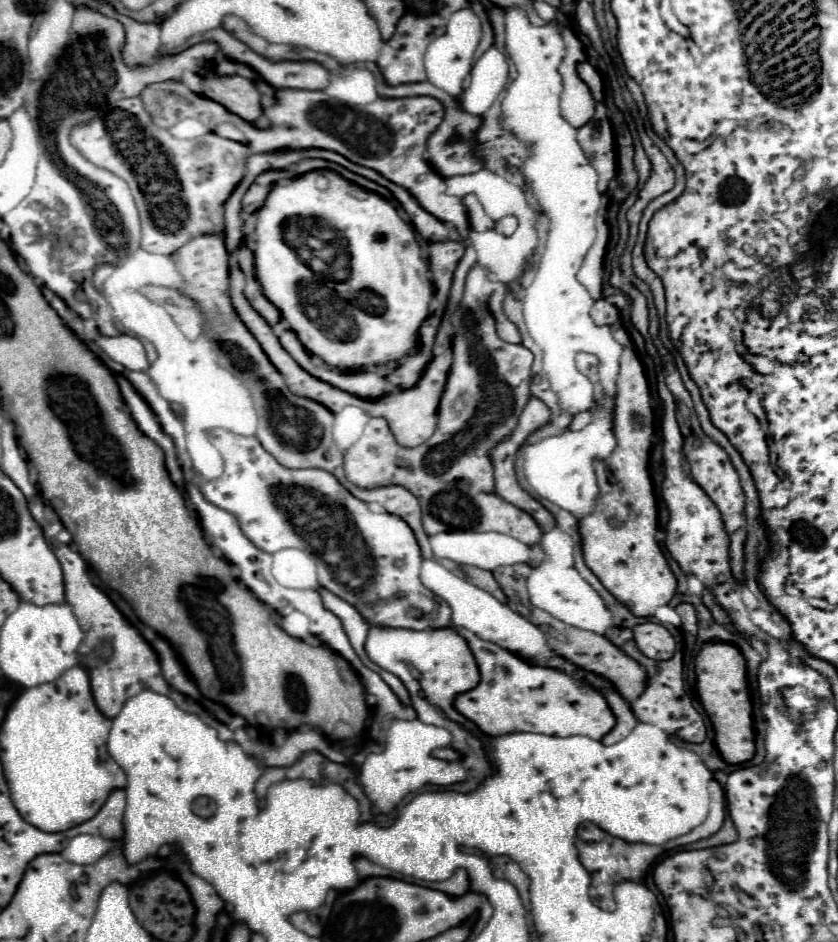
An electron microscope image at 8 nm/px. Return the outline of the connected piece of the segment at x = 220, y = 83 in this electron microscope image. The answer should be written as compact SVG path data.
M215 72L205 74L203 78L203 94L219 104L223 104L229 112L241 116L247 122L255 122L261 110L261 94L253 80L243 76L219 76Z

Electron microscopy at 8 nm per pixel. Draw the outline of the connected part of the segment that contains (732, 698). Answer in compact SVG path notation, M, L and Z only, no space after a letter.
M705 642L695 660L698 698L713 724L715 746L729 764L743 764L755 756L751 702L745 680L745 658L727 642Z

